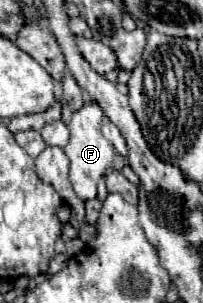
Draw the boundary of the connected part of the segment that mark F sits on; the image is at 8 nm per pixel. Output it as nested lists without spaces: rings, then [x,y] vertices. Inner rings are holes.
[[[86,102],[80,110],[72,114],[72,120],[68,124],[70,128],[70,142],[64,148],[66,156],[70,158],[70,182],[74,186],[74,192],[80,200],[94,200],[96,198],[96,184],[104,176],[104,172],[112,166],[114,160],[114,148],[112,144],[102,136],[102,118],[104,110],[96,102]]]

